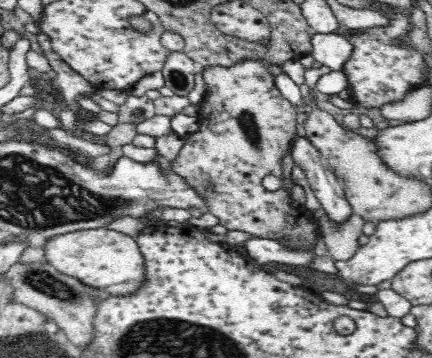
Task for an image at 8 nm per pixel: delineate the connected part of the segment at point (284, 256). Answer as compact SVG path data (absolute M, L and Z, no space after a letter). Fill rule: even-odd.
M250 237L243 243L245 253L262 265L278 263L290 266L308 266L315 255L314 250L288 249L283 242L271 238Z

